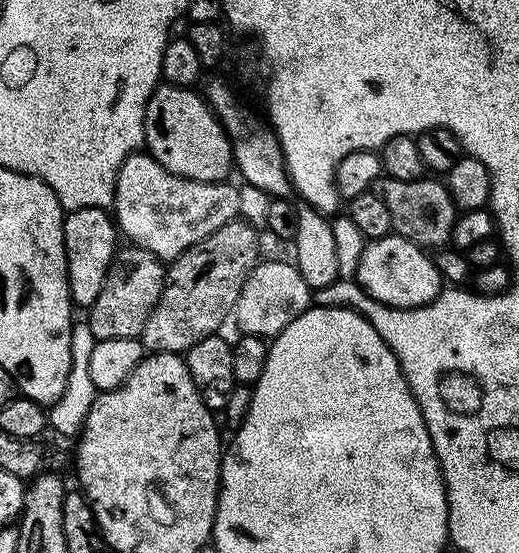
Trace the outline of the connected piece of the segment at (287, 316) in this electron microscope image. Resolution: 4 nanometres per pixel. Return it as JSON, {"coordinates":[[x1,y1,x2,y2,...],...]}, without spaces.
{"coordinates":[[259,262,257,267,252,269,248,281,244,281,244,289,240,289,240,297,234,306,233,322,238,322,238,331,243,335,261,335,263,337,273,337,279,335,296,317,300,317,312,303,312,287,308,284,307,276,298,272,297,266,290,263,266,263]]}

